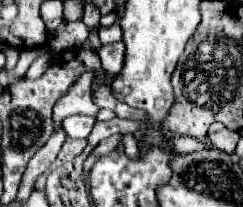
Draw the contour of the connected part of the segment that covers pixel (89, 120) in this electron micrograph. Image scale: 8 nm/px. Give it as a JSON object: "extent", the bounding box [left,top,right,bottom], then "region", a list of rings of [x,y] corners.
{"extent":[62,114,96,138],"region":[[[76,114],[76,116],[64,118],[62,126],[64,126],[64,130],[66,130],[66,134],[68,134],[70,138],[88,138],[88,134],[92,132],[94,122],[96,122],[94,116]]]}

